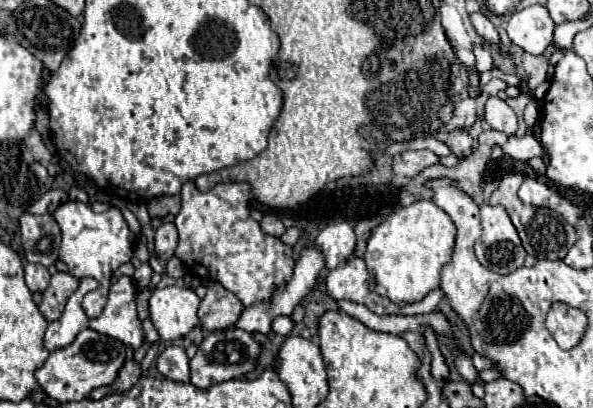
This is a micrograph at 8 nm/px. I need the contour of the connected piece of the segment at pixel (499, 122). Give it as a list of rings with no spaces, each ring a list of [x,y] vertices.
[[[489,96],[483,110],[483,120],[499,132],[505,132],[507,136],[513,136],[517,132],[517,116],[507,106],[507,102],[498,96]]]

